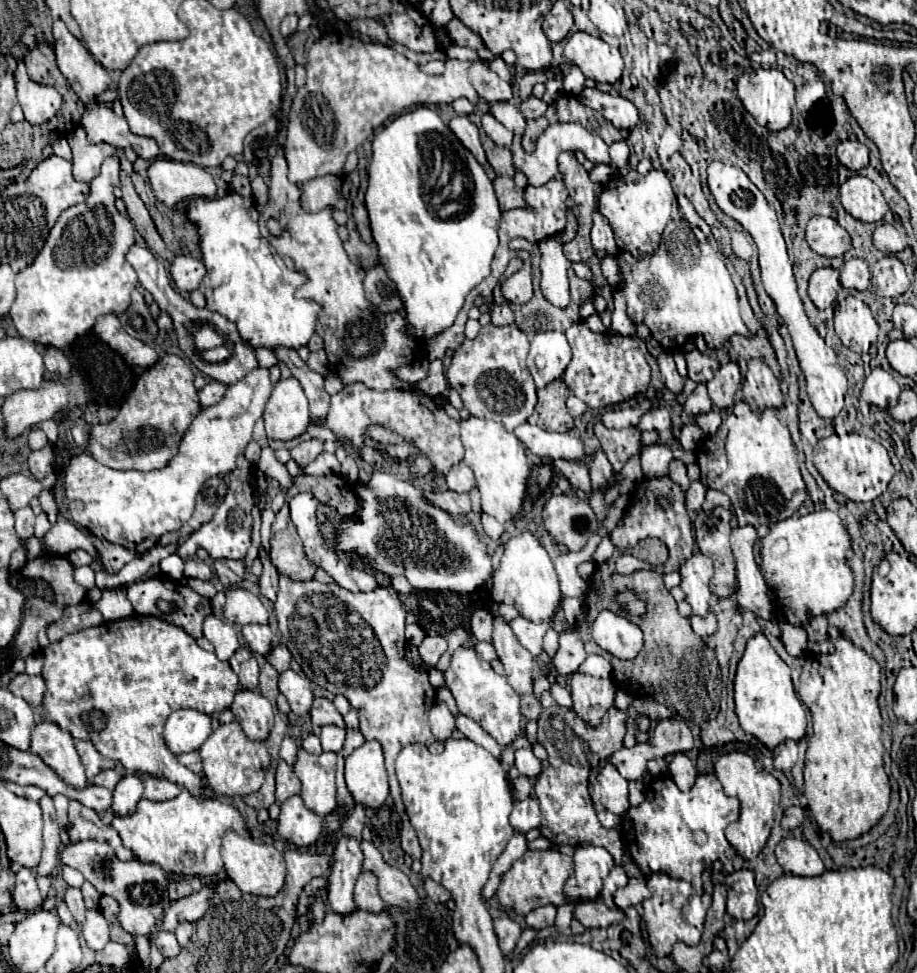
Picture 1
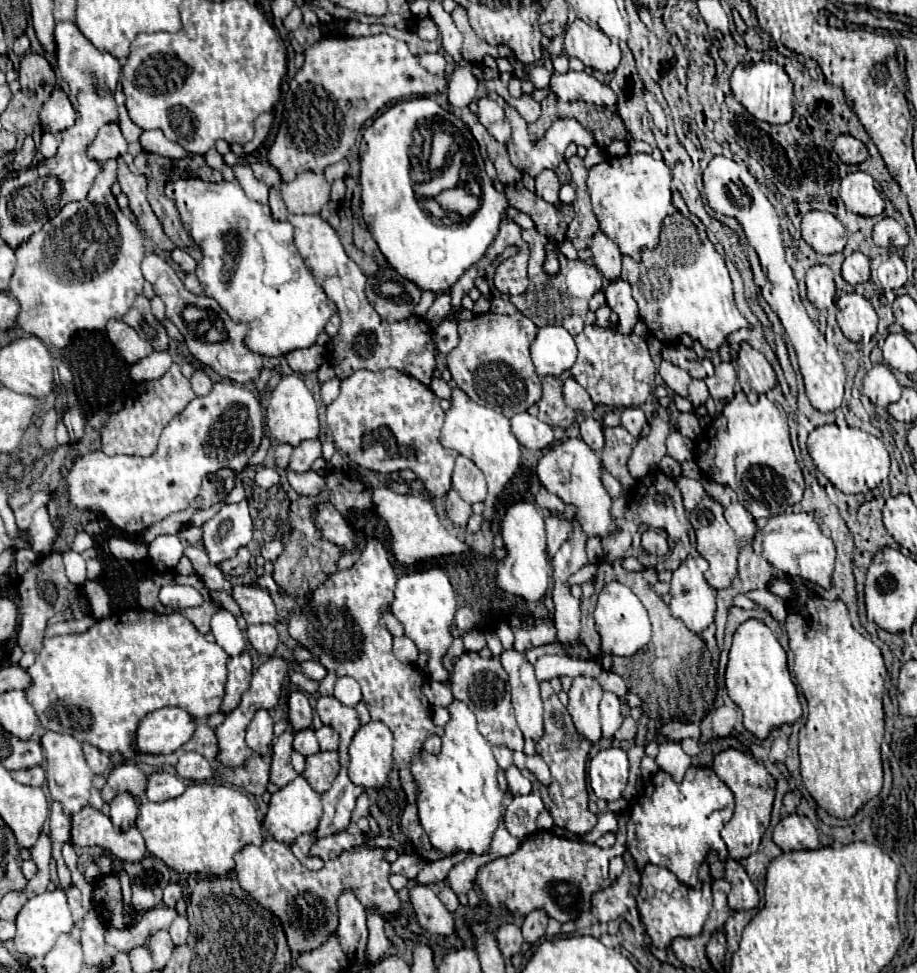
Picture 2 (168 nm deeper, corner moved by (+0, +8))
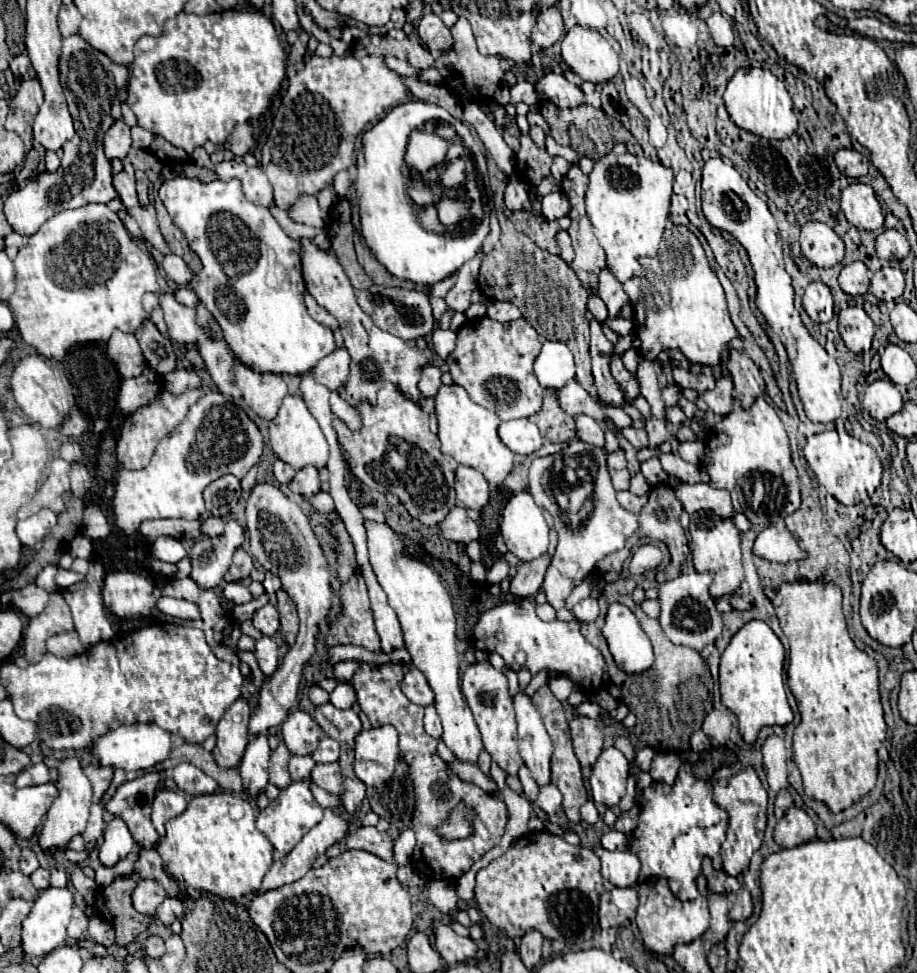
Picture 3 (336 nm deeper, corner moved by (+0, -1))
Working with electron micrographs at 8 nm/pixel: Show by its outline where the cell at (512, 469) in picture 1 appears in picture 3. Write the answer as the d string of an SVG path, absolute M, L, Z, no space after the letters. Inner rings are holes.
M440 385L434 401L436 401L442 453L452 455L460 465L478 469L480 473L486 475L490 483L502 483L502 479L512 471L514 453L498 437L498 425L500 425L498 415L470 401L468 393L460 385Z

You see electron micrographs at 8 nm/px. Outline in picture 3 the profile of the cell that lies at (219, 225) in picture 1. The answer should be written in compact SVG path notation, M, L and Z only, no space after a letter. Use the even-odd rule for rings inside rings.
M174 177L164 181L158 191L164 207L168 209L176 227L180 227L192 247L192 251L202 261L202 271L194 275L190 287L200 297L200 303L216 317L224 331L224 339L230 349L240 357L240 361L258 373L288 373L306 375L316 367L316 363L336 351L332 331L314 321L304 305L304 279L300 263L300 243L290 239L272 213L266 207L248 201L240 189L240 181L210 181L202 183L196 179Z

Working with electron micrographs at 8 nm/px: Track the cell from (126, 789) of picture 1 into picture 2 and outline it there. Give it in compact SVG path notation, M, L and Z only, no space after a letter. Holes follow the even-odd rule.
M122 792L114 796L114 800L110 802L110 818L114 826L120 830L132 826L136 820L136 814L138 814L138 802L130 792Z

